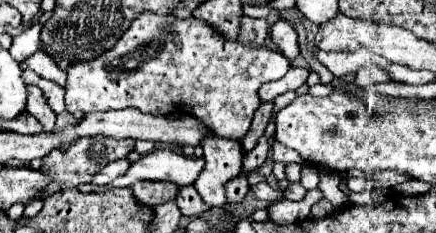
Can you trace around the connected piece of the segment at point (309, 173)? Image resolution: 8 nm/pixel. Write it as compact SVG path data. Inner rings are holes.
M306 166L306 168L302 170L302 186L304 186L306 190L312 190L312 188L318 188L318 184L320 184L318 170Z

